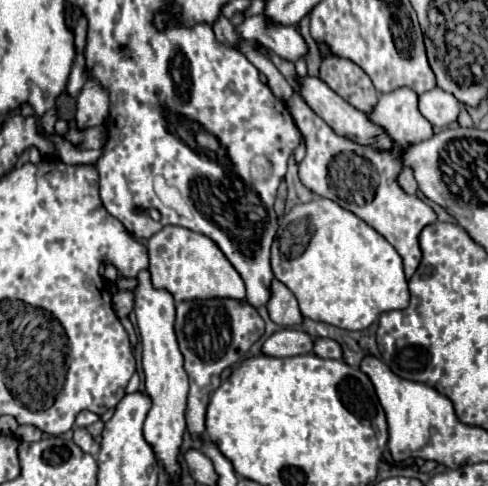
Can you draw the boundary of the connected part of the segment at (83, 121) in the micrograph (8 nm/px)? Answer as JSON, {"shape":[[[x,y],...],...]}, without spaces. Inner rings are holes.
{"shape":[[[88,80],[84,84],[84,90],[76,98],[76,128],[86,130],[92,126],[100,126],[106,122],[108,116],[108,94],[102,86]]]}

